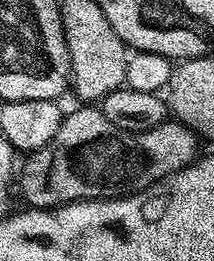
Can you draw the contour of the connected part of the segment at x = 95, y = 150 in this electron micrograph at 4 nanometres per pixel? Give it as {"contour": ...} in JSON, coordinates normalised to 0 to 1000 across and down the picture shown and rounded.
{"contour":[[[374,406],[304,441],[271,483],[271,513],[215,544],[173,582],[107,602],[112,632],[84,644],[84,705],[112,747],[117,785],[159,797],[276,797],[285,782],[336,782],[350,766],[533,766],[551,751],[607,751],[654,736],[757,682],[850,651],[921,609],[925,525],[869,479],[836,467],[771,467],[678,506],[593,506],[514,467],[481,425],[449,406]]]}

